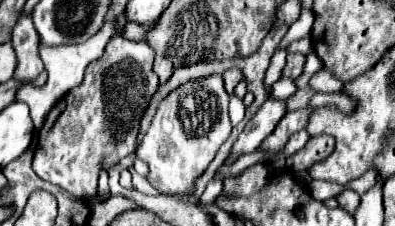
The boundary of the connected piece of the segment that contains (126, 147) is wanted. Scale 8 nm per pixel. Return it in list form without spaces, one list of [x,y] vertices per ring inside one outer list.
[[[118,30],[104,56],[88,64],[82,84],[72,88],[46,116],[34,152],[34,172],[78,198],[96,198],[100,166],[106,164],[110,168],[136,150],[140,118],[158,88],[152,62],[154,50],[148,42],[126,40]]]

